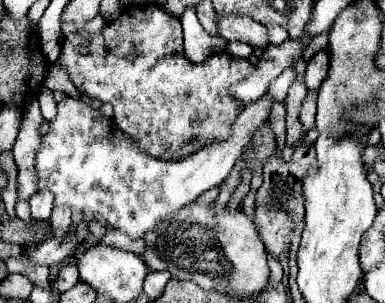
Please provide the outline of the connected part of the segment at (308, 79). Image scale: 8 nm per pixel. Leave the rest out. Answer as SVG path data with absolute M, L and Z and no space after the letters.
M319 50L307 64L307 74L305 74L305 84L309 90L317 90L321 82L325 80L329 70L329 54L327 50Z

